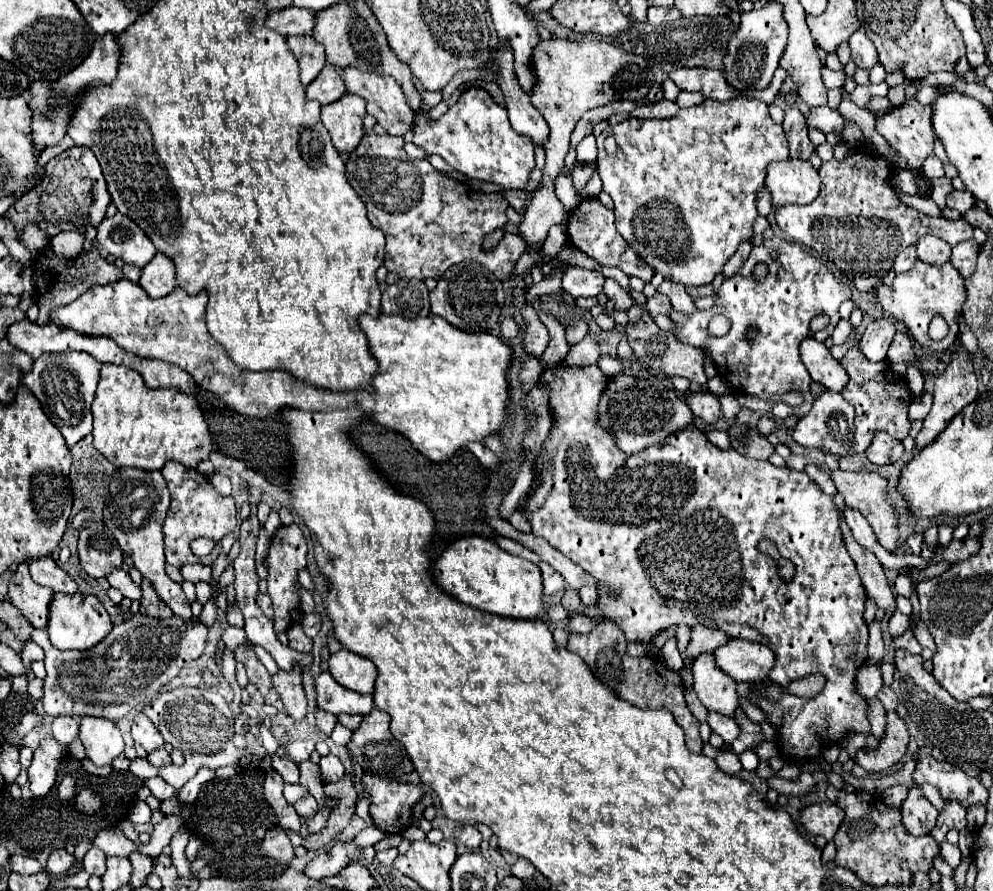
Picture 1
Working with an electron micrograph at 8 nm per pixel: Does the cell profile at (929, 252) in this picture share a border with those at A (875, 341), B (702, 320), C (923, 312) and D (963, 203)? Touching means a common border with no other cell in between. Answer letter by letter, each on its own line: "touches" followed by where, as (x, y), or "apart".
A: apart
B: apart
C: touches (933, 264)
D: apart

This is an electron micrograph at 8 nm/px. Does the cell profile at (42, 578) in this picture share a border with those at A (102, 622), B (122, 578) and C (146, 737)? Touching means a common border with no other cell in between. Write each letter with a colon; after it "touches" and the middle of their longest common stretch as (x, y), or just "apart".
A: touches (65, 594)
B: apart
C: apart

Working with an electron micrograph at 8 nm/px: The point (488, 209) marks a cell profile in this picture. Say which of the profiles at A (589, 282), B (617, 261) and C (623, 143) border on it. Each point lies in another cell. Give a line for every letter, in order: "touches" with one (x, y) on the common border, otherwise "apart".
A: apart
B: apart
C: apart

